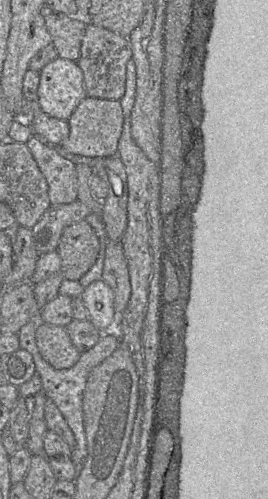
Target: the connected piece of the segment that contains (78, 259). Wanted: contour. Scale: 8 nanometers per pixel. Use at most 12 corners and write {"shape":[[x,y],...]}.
{"shape":[[79,220],[57,252],[64,279],[79,281],[94,265],[100,240]]}

